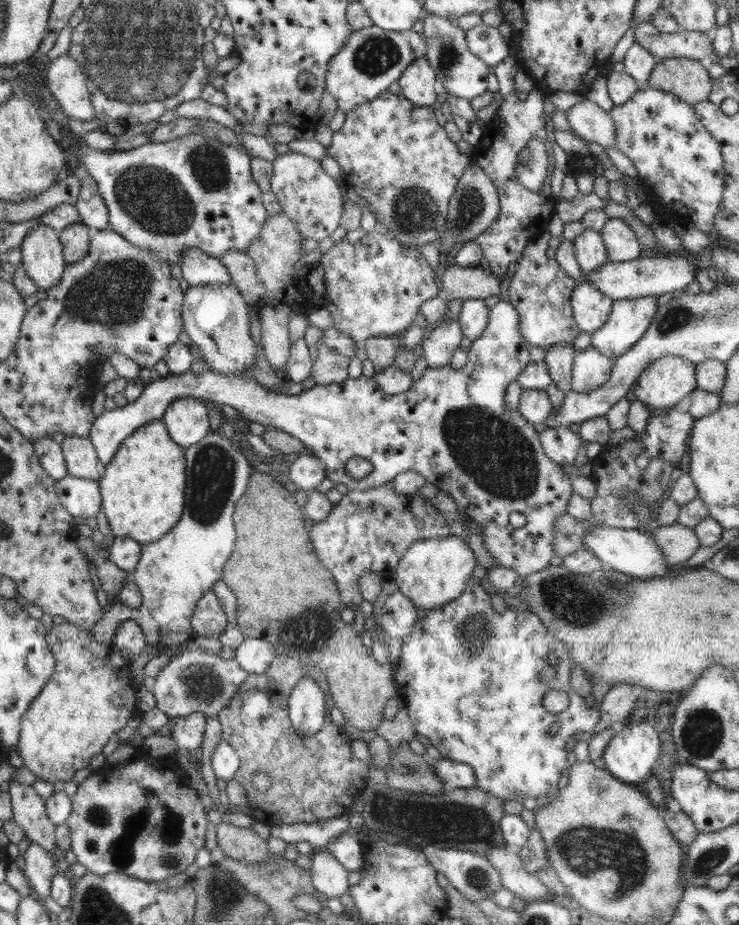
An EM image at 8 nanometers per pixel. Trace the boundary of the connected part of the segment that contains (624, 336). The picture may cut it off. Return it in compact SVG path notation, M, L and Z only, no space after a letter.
M658 296L616 299L604 326L591 334L591 346L611 360L624 354L652 323L658 300Z

